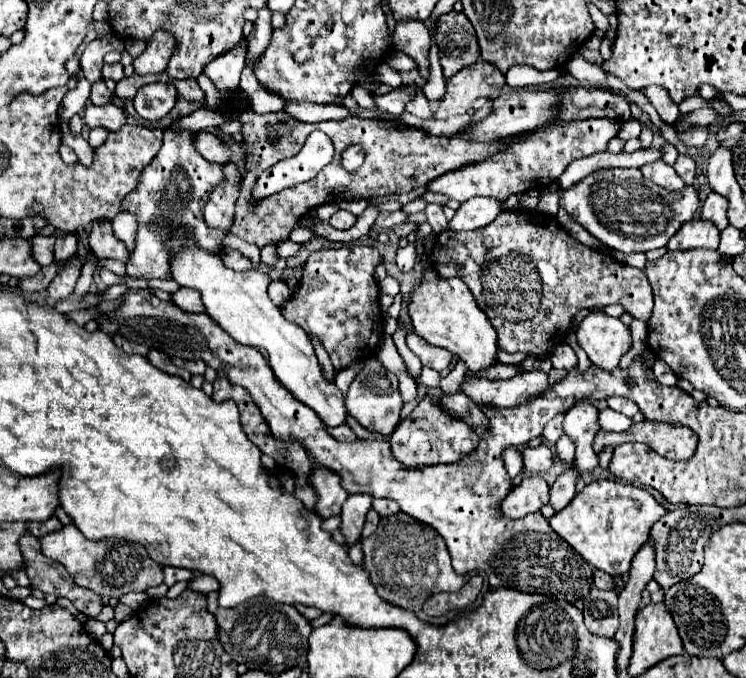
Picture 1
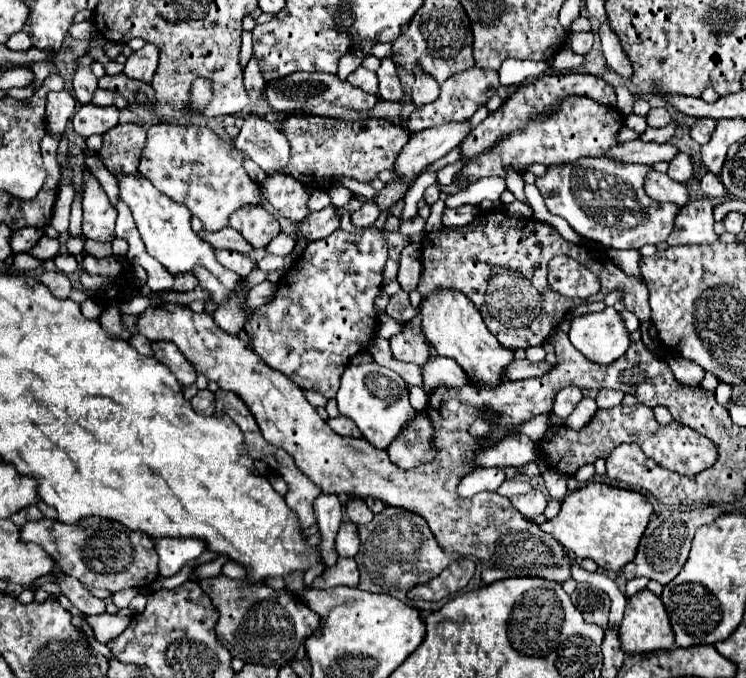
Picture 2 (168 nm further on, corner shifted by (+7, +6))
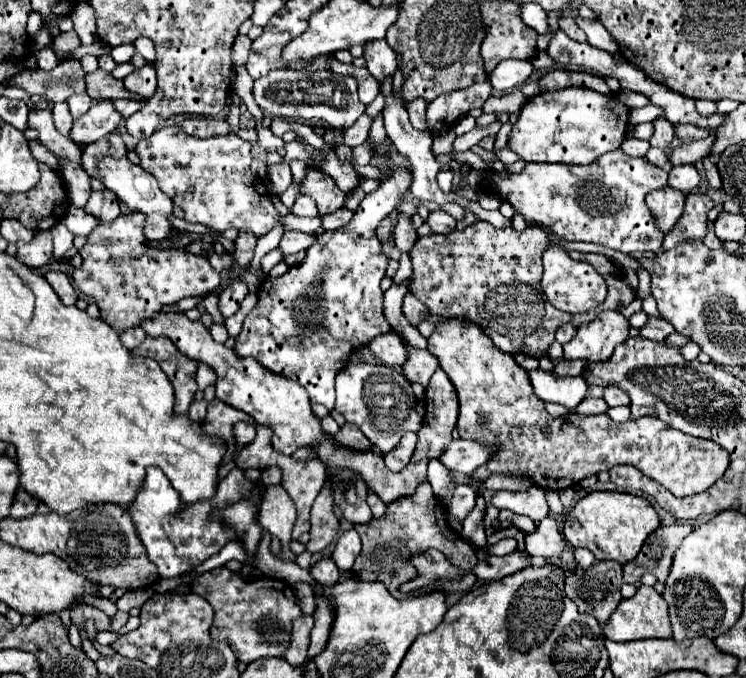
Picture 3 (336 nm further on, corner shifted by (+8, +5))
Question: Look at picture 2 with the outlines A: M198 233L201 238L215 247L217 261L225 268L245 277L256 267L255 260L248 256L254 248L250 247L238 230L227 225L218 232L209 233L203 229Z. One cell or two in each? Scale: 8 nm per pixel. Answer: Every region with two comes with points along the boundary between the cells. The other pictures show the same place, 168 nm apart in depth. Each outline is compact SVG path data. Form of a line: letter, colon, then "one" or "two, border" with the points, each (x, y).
A: two, border (216, 250), (229, 249), (247, 255)

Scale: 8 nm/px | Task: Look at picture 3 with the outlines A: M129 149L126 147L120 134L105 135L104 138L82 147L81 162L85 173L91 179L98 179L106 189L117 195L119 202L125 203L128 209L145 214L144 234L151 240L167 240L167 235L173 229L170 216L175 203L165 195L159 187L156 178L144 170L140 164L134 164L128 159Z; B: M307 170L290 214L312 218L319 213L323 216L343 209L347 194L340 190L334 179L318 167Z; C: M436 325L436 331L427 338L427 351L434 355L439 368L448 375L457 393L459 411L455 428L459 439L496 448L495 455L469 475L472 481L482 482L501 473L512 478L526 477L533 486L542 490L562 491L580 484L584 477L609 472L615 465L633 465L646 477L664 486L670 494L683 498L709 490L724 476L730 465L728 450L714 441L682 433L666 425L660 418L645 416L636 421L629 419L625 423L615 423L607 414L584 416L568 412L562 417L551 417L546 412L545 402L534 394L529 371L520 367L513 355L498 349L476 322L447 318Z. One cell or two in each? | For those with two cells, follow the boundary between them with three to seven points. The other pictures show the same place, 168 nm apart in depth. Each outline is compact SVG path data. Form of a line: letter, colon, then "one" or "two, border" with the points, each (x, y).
A: one
B: two, border (300, 194), (309, 196), (319, 212)
C: one

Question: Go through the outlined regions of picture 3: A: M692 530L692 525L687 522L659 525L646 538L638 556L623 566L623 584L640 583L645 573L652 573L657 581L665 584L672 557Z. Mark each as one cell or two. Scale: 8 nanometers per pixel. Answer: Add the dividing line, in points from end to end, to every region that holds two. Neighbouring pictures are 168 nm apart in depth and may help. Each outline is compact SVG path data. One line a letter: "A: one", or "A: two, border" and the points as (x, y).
A: one

